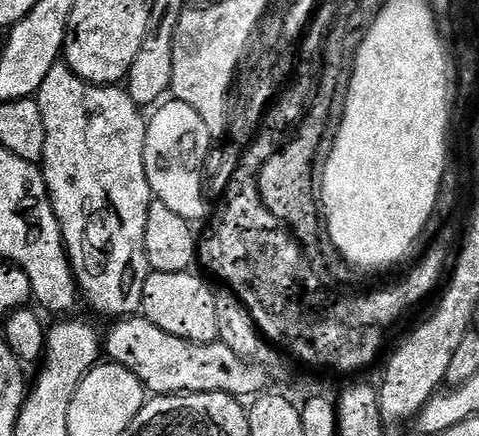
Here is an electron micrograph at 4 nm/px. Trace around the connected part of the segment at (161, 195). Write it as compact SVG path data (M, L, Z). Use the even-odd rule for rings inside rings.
M176 99L164 100L155 111L147 121L143 144L145 175L154 200L165 203L169 211L177 211L177 215L185 219L202 222L202 217L209 213L209 202L203 196L203 170L207 167L207 156L213 151L209 127L205 127L205 119L201 119L189 103Z

